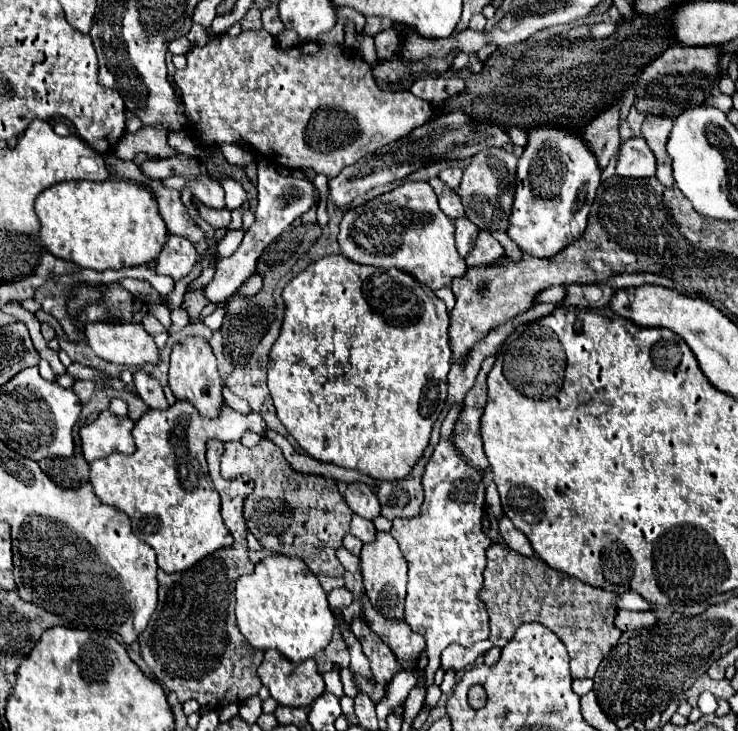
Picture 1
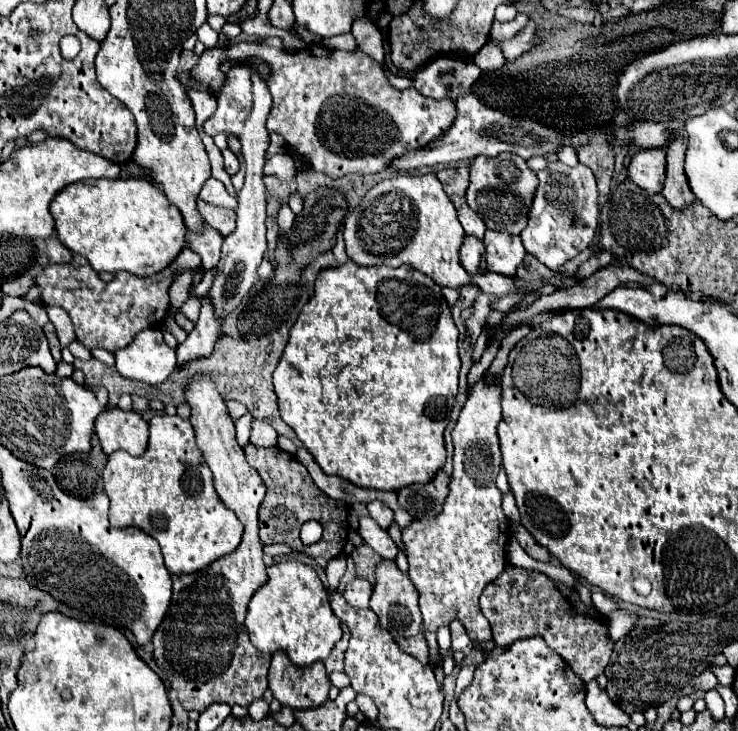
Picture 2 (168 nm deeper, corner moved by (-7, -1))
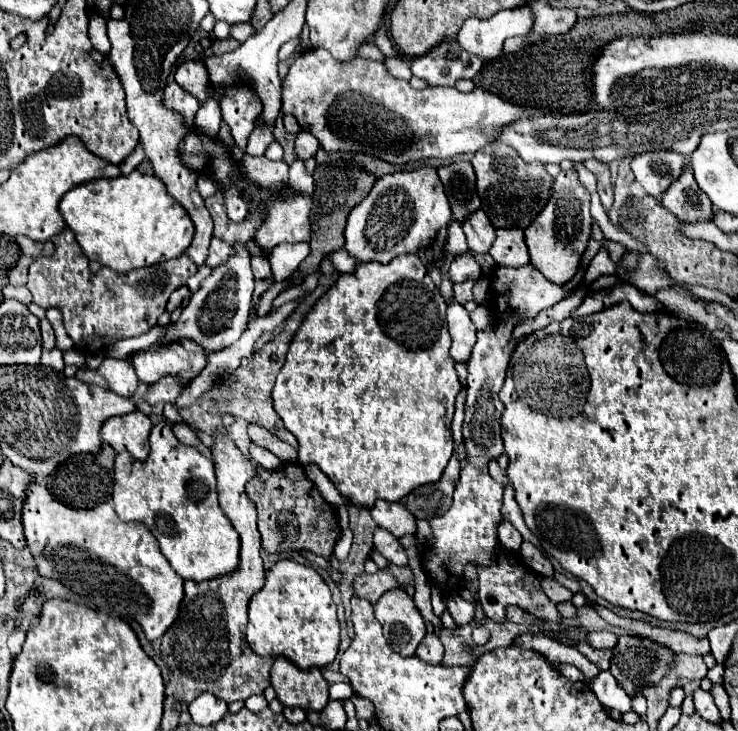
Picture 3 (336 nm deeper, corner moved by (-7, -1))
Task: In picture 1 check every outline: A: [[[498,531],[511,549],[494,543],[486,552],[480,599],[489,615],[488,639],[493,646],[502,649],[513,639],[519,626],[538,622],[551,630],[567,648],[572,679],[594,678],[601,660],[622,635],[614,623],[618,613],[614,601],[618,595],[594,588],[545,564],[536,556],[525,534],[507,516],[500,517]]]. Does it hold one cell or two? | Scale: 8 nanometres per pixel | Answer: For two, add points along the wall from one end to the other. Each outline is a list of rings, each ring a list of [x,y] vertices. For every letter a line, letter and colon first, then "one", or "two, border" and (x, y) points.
A: two, border (509, 549), (513, 549), (526, 556), (535, 555)

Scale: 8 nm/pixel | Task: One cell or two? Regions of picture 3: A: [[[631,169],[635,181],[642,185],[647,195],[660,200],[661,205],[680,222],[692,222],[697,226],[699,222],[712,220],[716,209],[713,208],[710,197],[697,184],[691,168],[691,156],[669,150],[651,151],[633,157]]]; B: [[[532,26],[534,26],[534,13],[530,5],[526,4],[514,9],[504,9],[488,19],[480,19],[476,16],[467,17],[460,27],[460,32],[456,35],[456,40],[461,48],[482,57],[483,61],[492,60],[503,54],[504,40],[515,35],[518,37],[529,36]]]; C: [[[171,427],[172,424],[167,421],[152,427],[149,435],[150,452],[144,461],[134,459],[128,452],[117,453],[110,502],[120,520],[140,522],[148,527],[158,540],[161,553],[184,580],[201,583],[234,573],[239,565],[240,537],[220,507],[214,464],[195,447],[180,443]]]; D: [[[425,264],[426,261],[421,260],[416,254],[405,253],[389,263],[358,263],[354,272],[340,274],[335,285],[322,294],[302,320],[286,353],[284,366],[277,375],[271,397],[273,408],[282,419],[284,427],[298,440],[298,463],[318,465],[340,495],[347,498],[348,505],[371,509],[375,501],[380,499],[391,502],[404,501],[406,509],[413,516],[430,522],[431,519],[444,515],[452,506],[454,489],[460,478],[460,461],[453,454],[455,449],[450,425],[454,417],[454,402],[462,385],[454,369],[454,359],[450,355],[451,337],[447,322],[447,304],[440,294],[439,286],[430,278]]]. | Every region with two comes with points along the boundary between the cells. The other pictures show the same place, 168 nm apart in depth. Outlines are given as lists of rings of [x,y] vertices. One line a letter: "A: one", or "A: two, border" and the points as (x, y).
A: two, border (690, 166), (687, 165), (683, 169), (675, 181), (660, 196), (660, 199)
B: one
C: one
D: two, border (452, 453), (441, 475), (434, 482), (417, 486), (404, 500)

